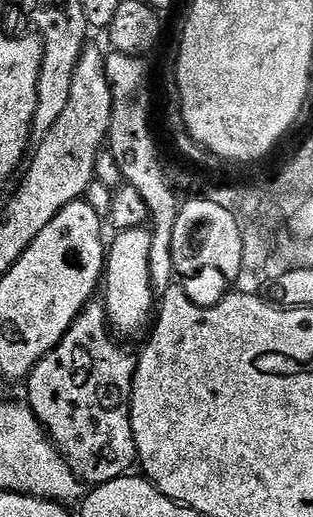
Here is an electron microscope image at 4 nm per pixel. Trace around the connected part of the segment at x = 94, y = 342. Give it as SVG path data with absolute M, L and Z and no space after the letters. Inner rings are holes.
M101 300L89 302L81 315L71 324L69 331L59 344L29 373L29 398L27 405L38 418L57 451L73 468L73 475L90 487L102 486L130 473L129 465L137 462L137 445L131 428L129 405L133 399L133 377L137 371L137 358L125 346L117 342L105 314L105 303Z

